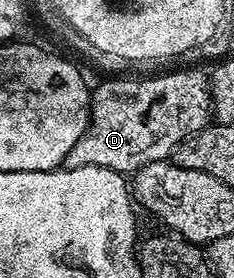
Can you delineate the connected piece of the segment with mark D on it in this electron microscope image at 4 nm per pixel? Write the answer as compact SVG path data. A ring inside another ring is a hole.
M170 69L165 73L155 73L151 79L103 78L106 80L98 88L95 86L90 96L90 124L86 126L84 137L76 141L72 153L68 153L65 166L103 167L133 173L149 163L169 160L189 135L195 135L212 123L212 100L207 76L188 70L192 69Z

